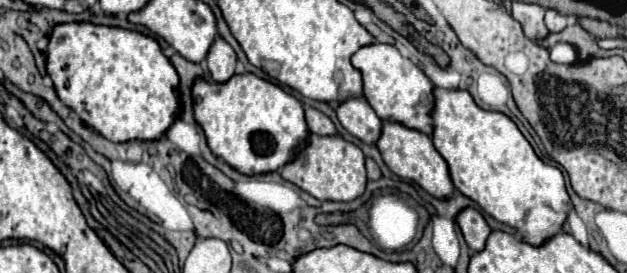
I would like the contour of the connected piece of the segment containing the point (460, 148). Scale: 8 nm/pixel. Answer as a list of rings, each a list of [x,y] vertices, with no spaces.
[[[434,87],[432,95],[434,95],[434,107],[428,113],[432,119],[432,141],[436,151],[448,163],[448,171],[454,187],[462,195],[476,201],[496,221],[514,227],[518,233],[524,235],[524,241],[532,245],[540,245],[548,237],[556,235],[562,229],[568,211],[572,209],[560,169],[546,165],[538,159],[532,145],[526,141],[526,137],[520,133],[520,129],[510,117],[498,111],[482,111],[466,89],[450,91],[450,89]]]

